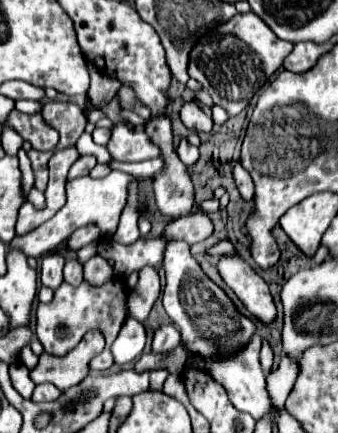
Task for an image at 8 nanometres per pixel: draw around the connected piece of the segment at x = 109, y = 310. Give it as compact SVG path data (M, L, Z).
M113 276L101 286L91 286L89 282L79 284L73 288L71 284L63 282L49 304L39 304L37 308L37 338L43 344L45 352L51 356L65 356L69 350L73 350L83 334L89 328L101 328L107 340L105 350L90 363L91 370L109 370L113 366L113 354L111 344L115 342L125 318L127 318L127 300L129 300L131 288L125 286L125 280L121 276Z

